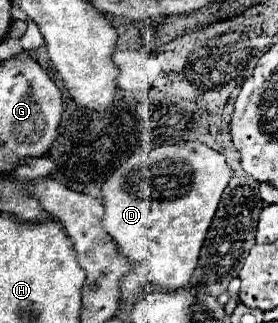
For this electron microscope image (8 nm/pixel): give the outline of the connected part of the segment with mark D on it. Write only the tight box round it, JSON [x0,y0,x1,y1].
[102,142,232,306]

